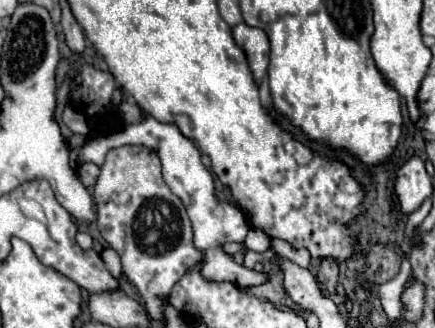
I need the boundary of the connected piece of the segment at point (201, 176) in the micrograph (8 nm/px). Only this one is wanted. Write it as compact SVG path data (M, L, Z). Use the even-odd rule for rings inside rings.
M147 116L145 122L127 126L121 132L97 133L93 138L87 140L85 146L75 148L71 152L71 168L75 168L79 162L85 162L85 160L101 164L105 154L109 152L109 148L119 148L119 146L127 146L127 144L143 144L143 146L147 146L147 148L151 148L151 150L155 150L159 154L161 166L163 166L163 180L167 182L171 192L181 198L183 206L187 208L187 214L189 214L189 220L191 220L191 226L193 226L193 244L203 254L201 270L199 270L203 274L203 278L207 282L231 282L231 284L237 284L241 288L261 284L265 280L263 274L237 264L223 250L223 244L227 244L227 242L245 242L247 222L245 222L243 212L237 206L233 206L233 204L217 202L213 176L201 164L201 152L197 150L197 146L191 140L187 140L179 132L177 126L161 124L155 118Z

